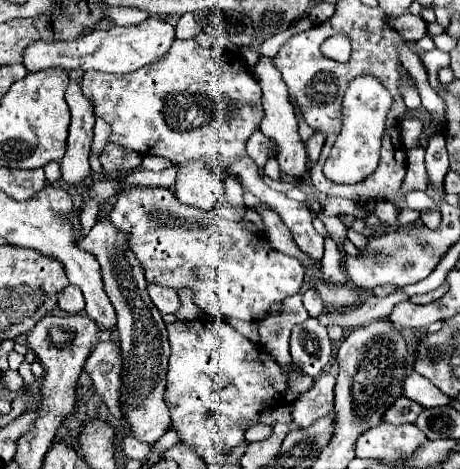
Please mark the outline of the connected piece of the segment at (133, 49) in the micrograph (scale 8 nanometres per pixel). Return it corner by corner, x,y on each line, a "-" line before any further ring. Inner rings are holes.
148,17
146,21
130,27
110,27
110,29
94,29
90,35
84,35
74,41
56,41
46,43
38,41
32,43
26,49
24,55
24,67
28,71
42,71
50,67
62,67
62,69
94,69
104,73
130,73
136,71
148,63
154,63
154,59
160,59
170,49
170,43
174,41
174,27
162,19
162,17

